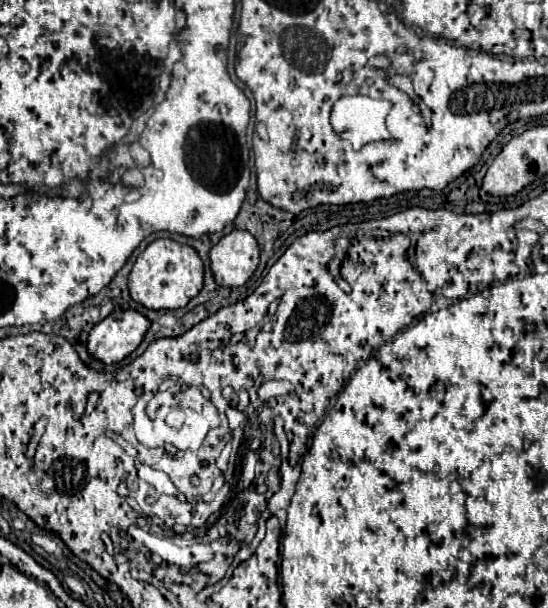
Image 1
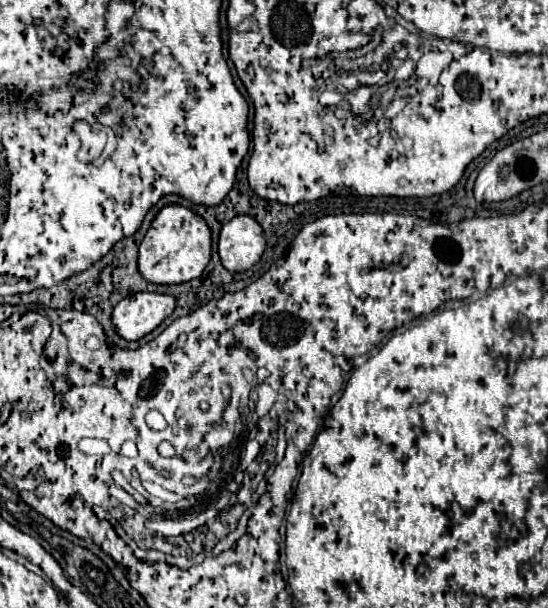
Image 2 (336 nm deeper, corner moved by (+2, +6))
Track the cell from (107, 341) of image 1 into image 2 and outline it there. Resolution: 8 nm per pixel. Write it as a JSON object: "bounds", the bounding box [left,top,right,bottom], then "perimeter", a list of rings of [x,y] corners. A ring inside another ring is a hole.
{"bounds":[112,293,176,341],"perimeter":[[[134,293],[124,297],[112,313],[116,333],[128,341],[138,341],[172,315],[176,299],[164,293]]]}

